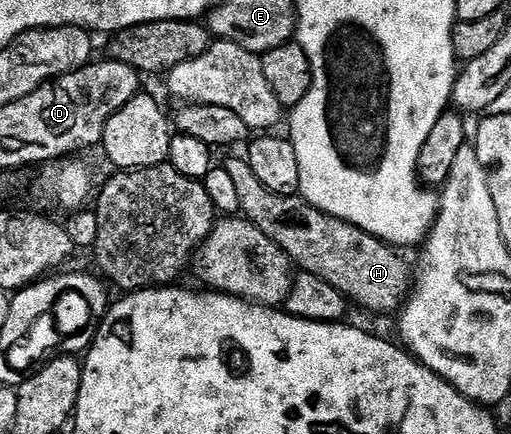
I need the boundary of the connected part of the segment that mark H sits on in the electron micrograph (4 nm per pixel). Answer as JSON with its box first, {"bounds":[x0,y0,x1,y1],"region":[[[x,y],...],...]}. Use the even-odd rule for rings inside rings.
{"bounds":[225,156,419,314],"region":[[[241,156],[234,157],[225,162],[225,169],[236,183],[239,195],[239,207],[247,221],[251,221],[268,239],[272,239],[284,252],[288,254],[299,270],[310,272],[324,282],[328,282],[333,290],[341,292],[347,300],[360,305],[362,308],[374,313],[397,314],[404,306],[406,299],[412,291],[412,278],[416,271],[413,263],[419,262],[419,252],[413,246],[390,245],[386,241],[371,235],[358,225],[330,216],[316,207],[312,207],[301,196],[285,197],[279,193],[268,191],[260,179],[256,179],[256,171],[252,171],[249,161]]]}

